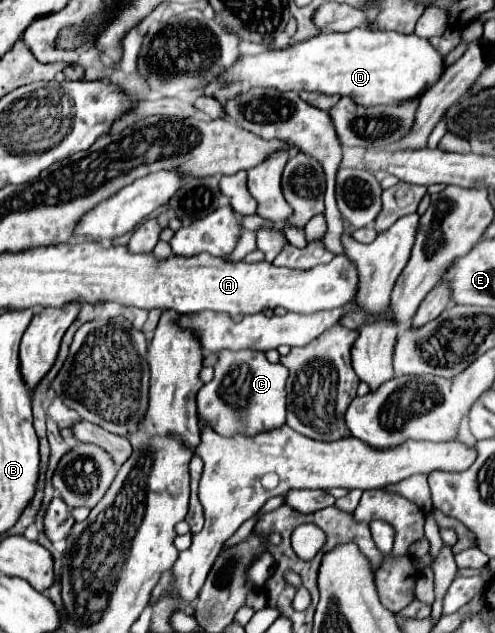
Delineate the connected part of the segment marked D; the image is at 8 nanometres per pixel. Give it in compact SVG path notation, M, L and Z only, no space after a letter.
M355 28L349 32L321 32L319 36L299 42L287 50L277 52L261 52L255 56L241 56L233 68L221 74L219 84L249 80L251 86L271 86L277 90L293 90L293 92L321 92L321 94L339 94L349 96L357 106L397 106L403 102L417 100L425 90L435 86L445 72L445 58L431 46L427 38L419 38L417 34L401 34L387 30L369 30Z

